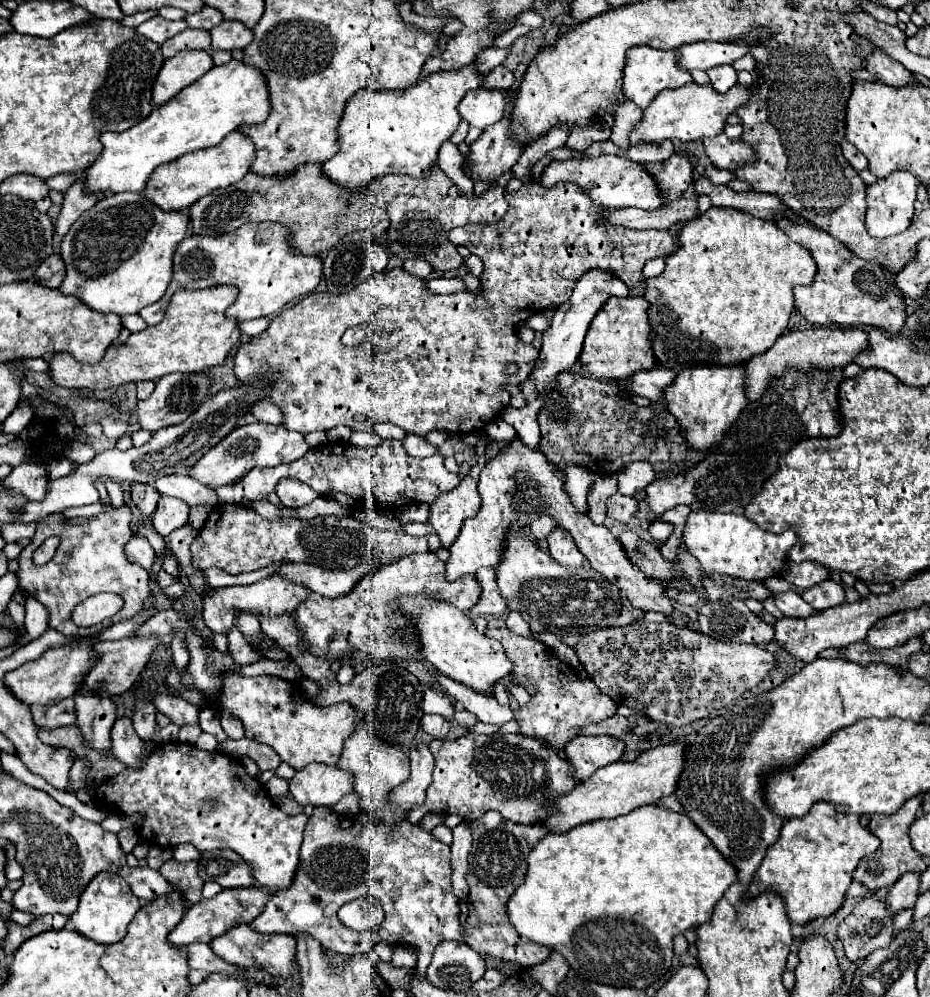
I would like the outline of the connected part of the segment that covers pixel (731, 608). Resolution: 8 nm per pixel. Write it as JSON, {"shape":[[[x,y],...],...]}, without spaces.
{"shape":[[[709,601],[699,609],[699,629],[721,641],[767,645],[775,631],[753,615],[743,601]]]}

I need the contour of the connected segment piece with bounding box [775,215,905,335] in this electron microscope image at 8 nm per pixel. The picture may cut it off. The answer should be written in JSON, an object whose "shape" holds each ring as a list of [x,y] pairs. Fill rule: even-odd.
{"shape":[[[777,215],[775,225],[785,231],[785,235],[789,235],[793,241],[807,247],[817,263],[817,277],[813,279],[813,283],[793,289],[795,307],[809,323],[825,327],[871,325],[891,335],[897,335],[901,331],[905,323],[905,301],[895,289],[893,273],[875,263],[857,259],[845,245],[841,245],[837,239],[831,239],[831,235],[827,235],[825,231],[817,227],[807,227],[809,223],[801,221],[801,217]]]}

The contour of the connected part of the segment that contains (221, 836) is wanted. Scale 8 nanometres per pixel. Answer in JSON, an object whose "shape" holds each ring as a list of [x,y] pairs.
{"shape":[[[163,743],[153,749],[147,757],[145,767],[137,767],[137,771],[121,771],[113,779],[93,787],[93,797],[97,805],[107,811],[117,811],[123,815],[143,815],[143,823],[139,827],[139,835],[147,845],[175,847],[179,843],[191,843],[199,851],[211,849],[231,849],[239,853],[253,871],[253,877],[259,885],[267,887],[271,895],[279,889],[289,887],[295,877],[295,869],[299,863],[299,847],[303,841],[303,829],[309,821],[305,813],[285,815],[273,801],[261,783],[247,775],[243,763],[239,759],[227,757],[223,753],[201,751],[195,745],[187,743]]]}

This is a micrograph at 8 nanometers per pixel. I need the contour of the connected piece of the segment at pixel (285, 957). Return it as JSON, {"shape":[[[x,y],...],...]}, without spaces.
{"shape":[[[239,925],[229,929],[227,933],[215,937],[211,943],[215,955],[225,959],[231,965],[239,965],[245,969],[263,969],[271,977],[291,979],[293,977],[293,959],[295,959],[295,939],[291,935],[261,935],[251,931],[249,925]]]}

